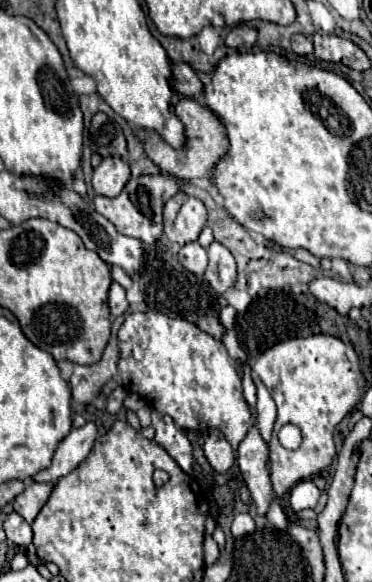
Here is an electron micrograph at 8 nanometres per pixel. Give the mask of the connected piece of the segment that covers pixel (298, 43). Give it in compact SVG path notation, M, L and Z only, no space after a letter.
M294 34L294 36L292 36L292 50L294 50L294 54L298 54L298 56L312 54L312 40L310 40L310 36Z

